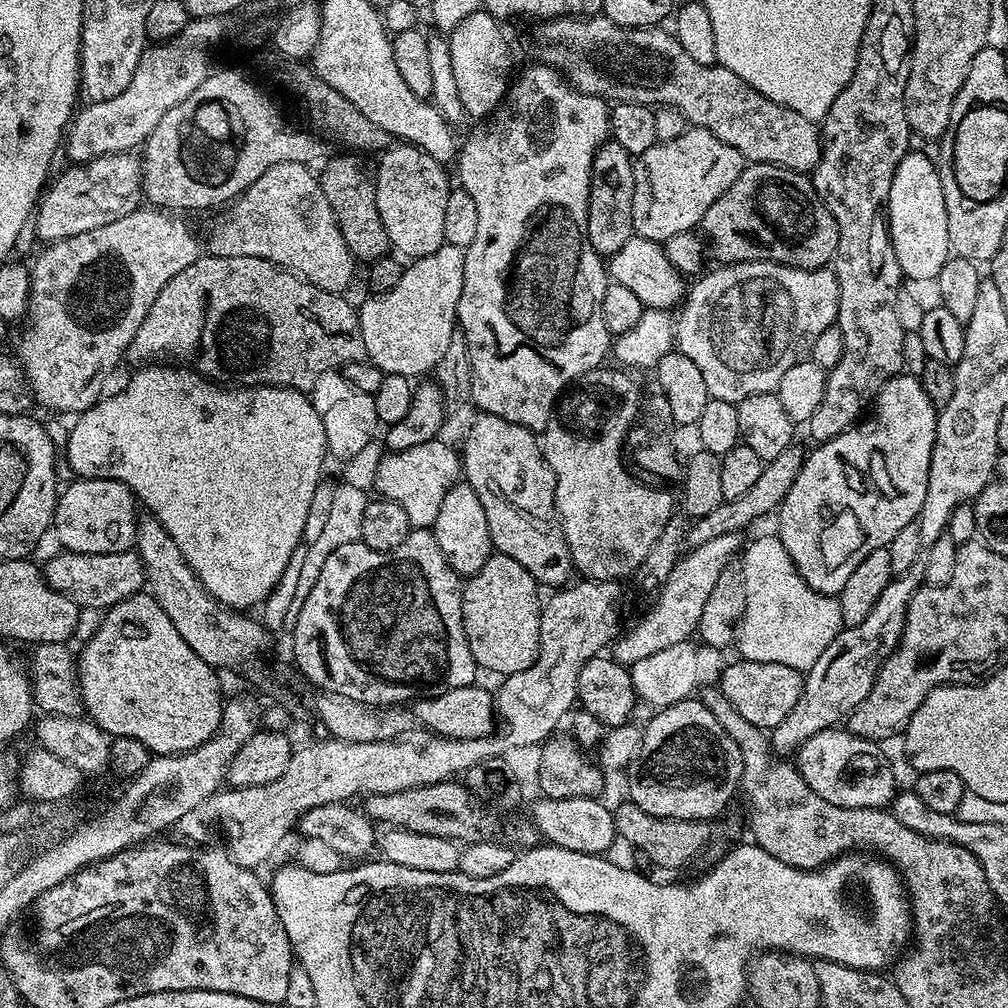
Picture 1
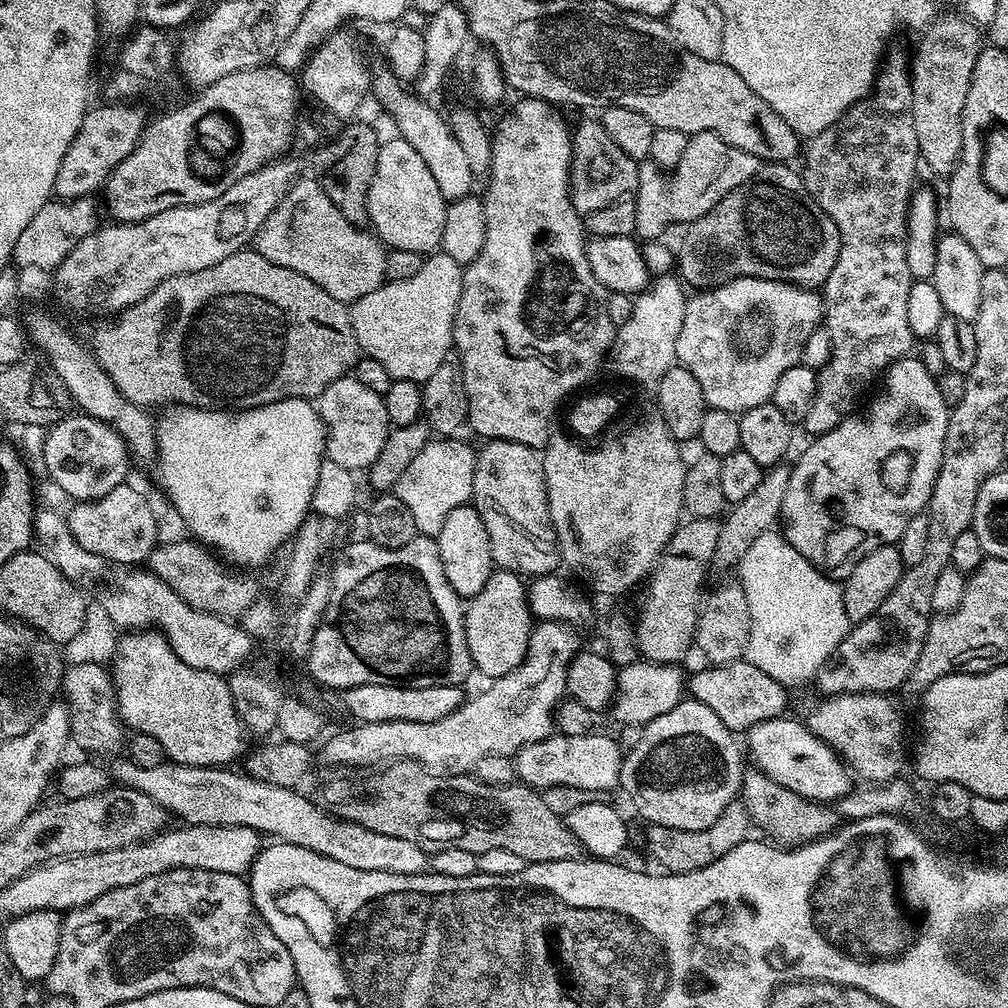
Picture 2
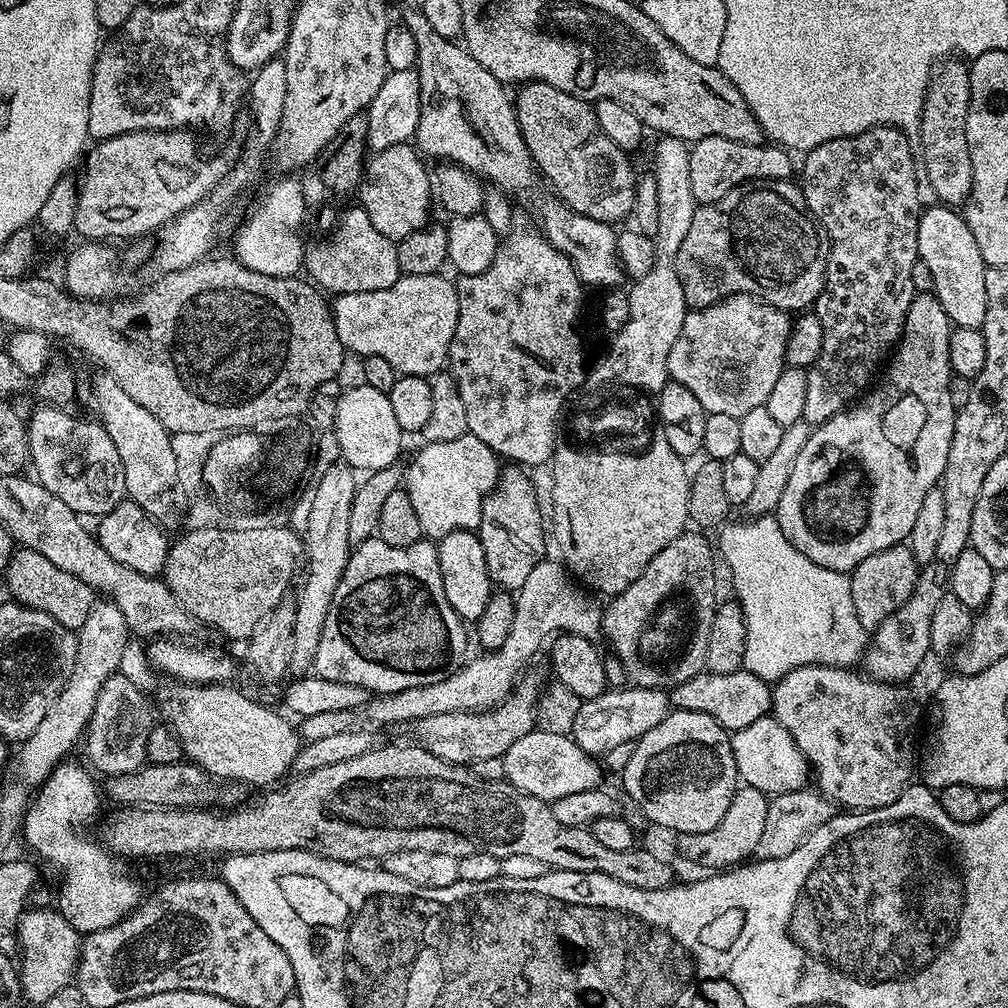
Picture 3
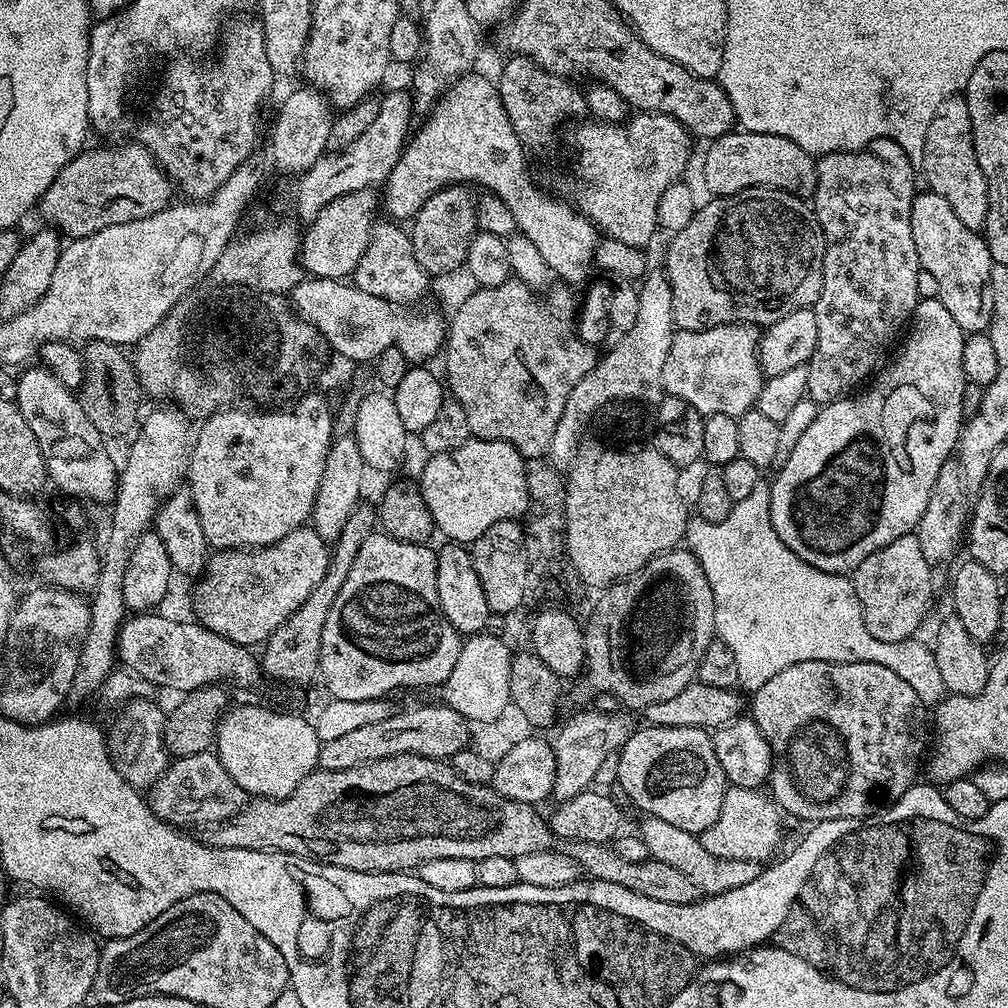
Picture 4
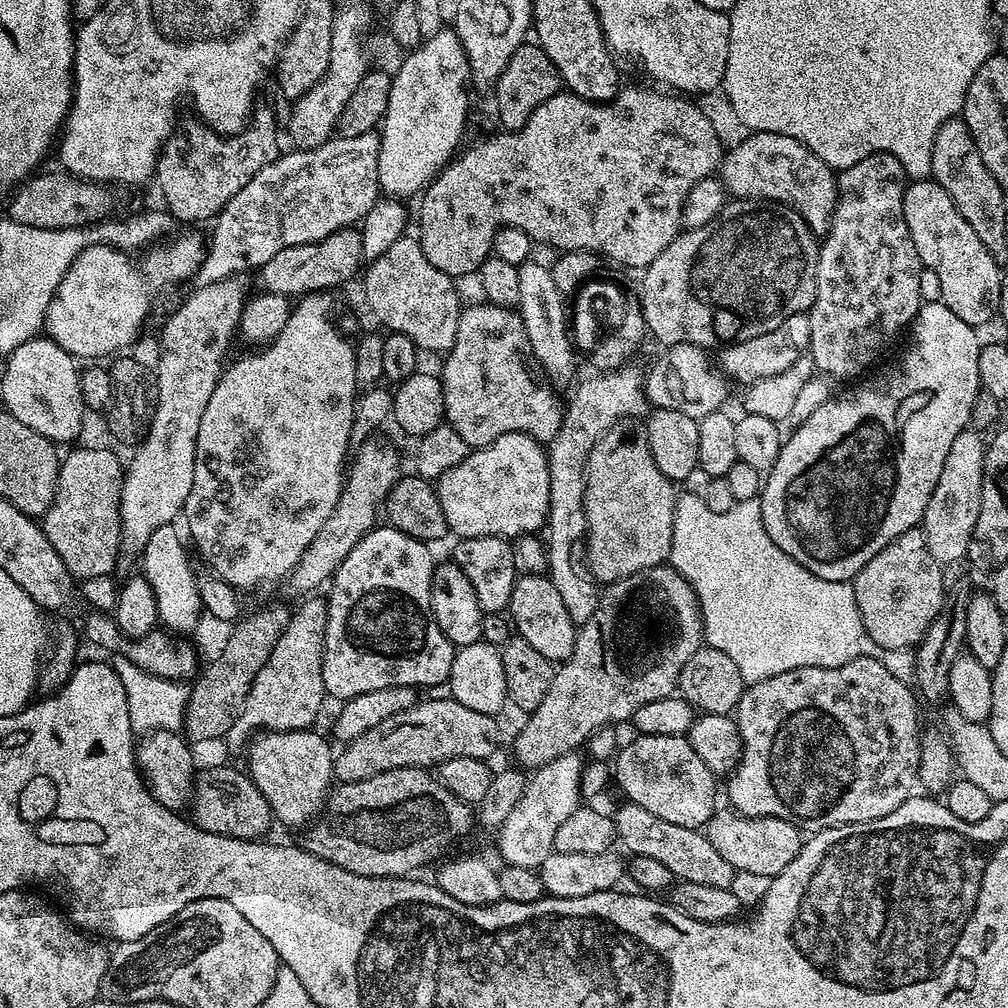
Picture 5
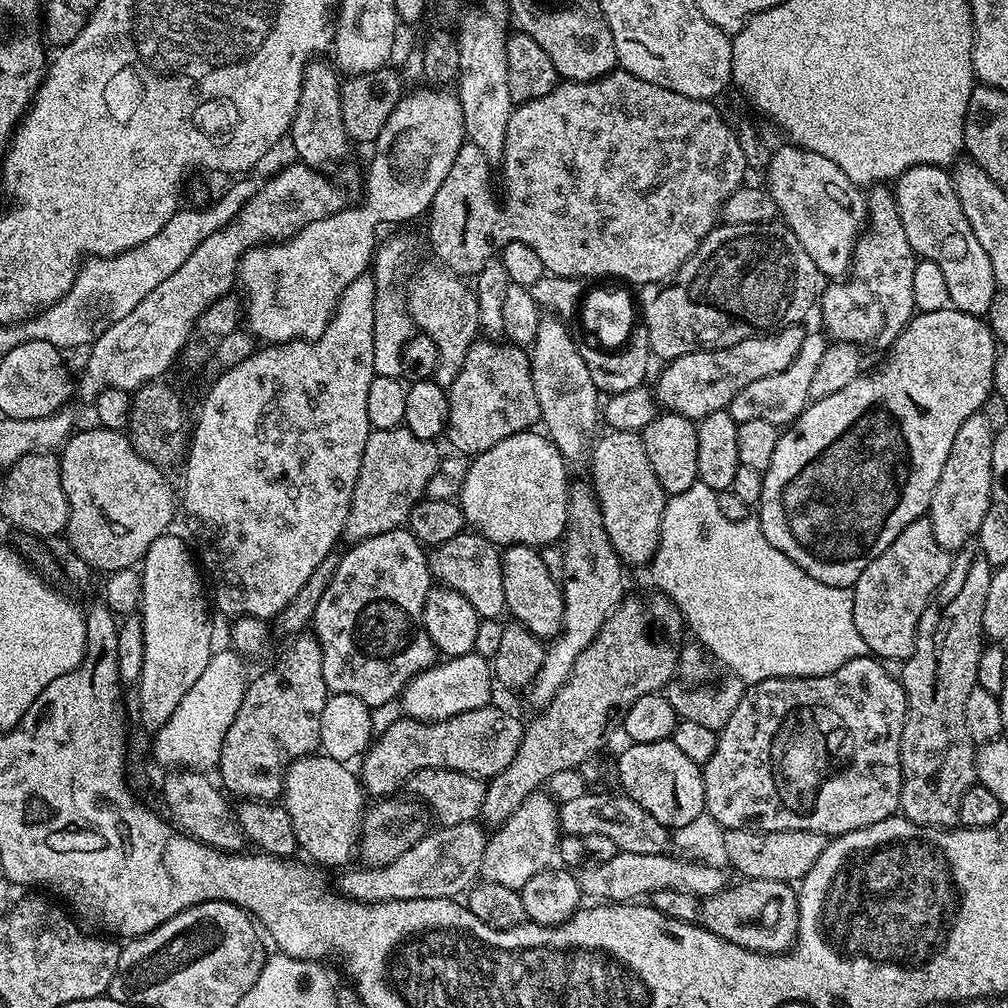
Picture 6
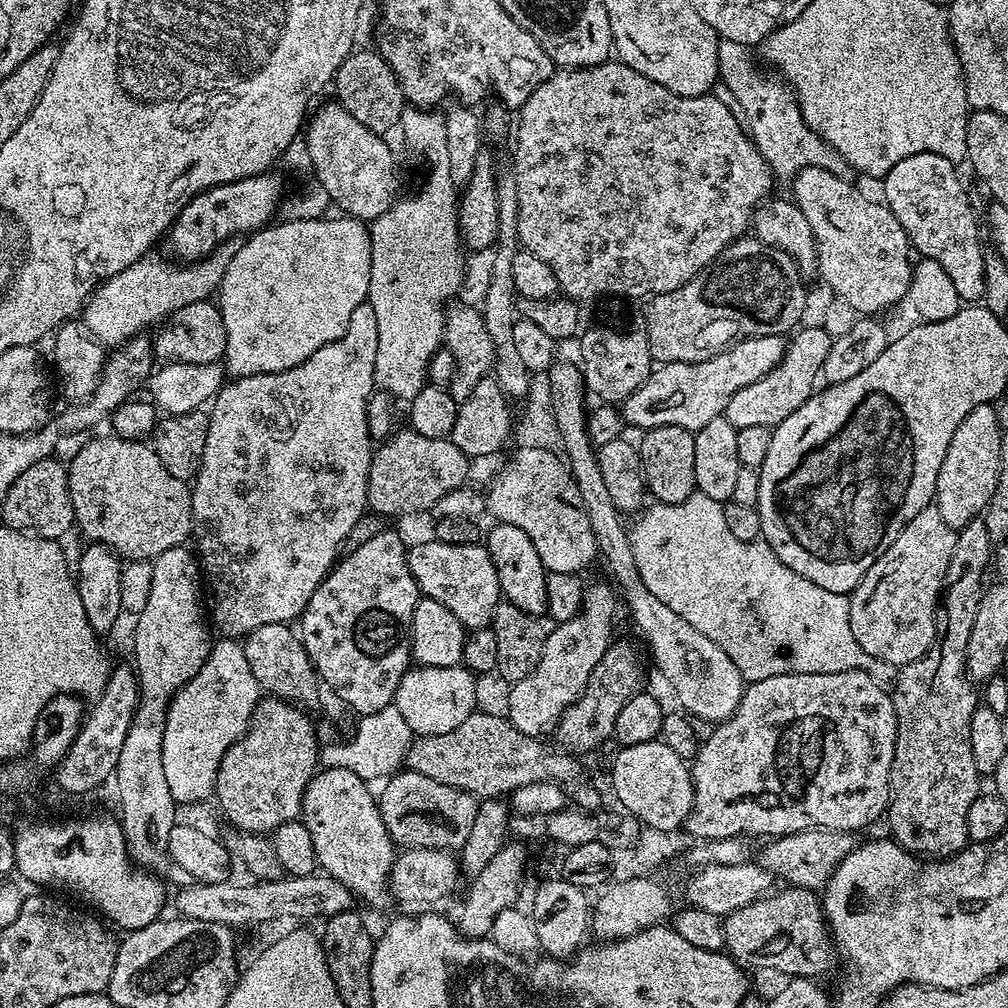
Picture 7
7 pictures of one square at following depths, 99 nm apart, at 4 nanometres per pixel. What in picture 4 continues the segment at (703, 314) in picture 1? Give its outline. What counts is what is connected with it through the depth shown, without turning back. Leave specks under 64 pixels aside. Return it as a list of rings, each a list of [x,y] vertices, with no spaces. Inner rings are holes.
[[[723,324],[697,332],[677,331],[670,342],[670,354],[666,354],[666,366],[662,366],[665,393],[690,402],[703,417],[710,414],[740,417],[754,407],[765,379],[760,369],[760,332],[751,324]]]

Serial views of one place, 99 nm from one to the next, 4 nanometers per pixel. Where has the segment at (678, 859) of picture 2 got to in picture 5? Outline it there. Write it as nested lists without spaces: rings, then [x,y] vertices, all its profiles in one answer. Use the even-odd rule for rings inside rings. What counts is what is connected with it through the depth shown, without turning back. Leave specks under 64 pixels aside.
[[[724,806],[712,813],[706,825],[706,835],[710,846],[730,862],[737,873],[749,872],[752,876],[771,878],[777,876],[800,852],[801,829],[790,822],[773,816],[743,816],[731,807]]]

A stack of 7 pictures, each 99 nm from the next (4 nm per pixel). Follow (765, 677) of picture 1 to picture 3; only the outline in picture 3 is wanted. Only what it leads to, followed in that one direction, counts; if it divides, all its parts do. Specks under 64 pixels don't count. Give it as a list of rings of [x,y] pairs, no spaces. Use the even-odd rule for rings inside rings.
[[[707,670],[686,678],[670,690],[670,704],[673,709],[694,710],[698,714],[710,714],[714,722],[727,728],[729,733],[758,722],[758,718],[769,715],[772,711],[772,688],[769,681],[758,678],[752,672],[743,670],[734,673],[714,673]]]

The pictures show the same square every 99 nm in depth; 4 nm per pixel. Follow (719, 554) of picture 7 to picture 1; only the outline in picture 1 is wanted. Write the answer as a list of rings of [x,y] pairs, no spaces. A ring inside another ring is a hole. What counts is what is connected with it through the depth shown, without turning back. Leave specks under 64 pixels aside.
[[[779,535],[760,536],[747,548],[748,545],[742,552],[746,606],[744,617],[738,624],[739,655],[754,662],[794,666],[794,670],[807,673],[814,662],[818,662],[822,650],[834,642],[844,627],[840,601],[806,586],[790,554],[786,554],[786,546],[782,546]]]

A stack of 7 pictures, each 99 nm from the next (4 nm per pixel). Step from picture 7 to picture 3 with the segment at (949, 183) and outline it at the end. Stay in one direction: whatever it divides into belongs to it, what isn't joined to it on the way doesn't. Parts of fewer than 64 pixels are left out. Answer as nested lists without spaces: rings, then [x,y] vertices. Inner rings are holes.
[[[952,206],[925,207],[920,213],[918,222],[918,260],[929,270],[934,278],[932,292],[942,302],[942,310],[946,310],[948,319],[958,328],[983,329],[986,318],[986,270],[982,254],[978,251],[978,242],[974,242],[974,234],[970,234],[970,226],[966,226],[963,215]]]

